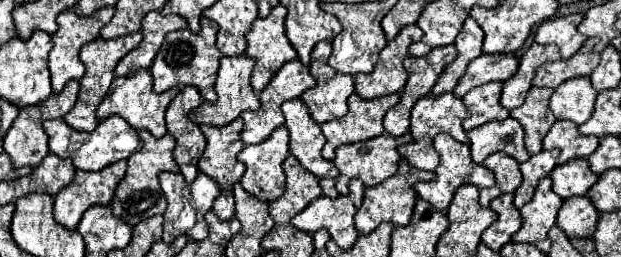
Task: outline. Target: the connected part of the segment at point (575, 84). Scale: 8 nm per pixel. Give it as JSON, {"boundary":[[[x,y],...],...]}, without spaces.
{"boundary":[[[575,77],[555,89],[549,107],[557,119],[569,119],[581,125],[593,113],[595,95],[597,91],[593,89],[589,77]]]}

